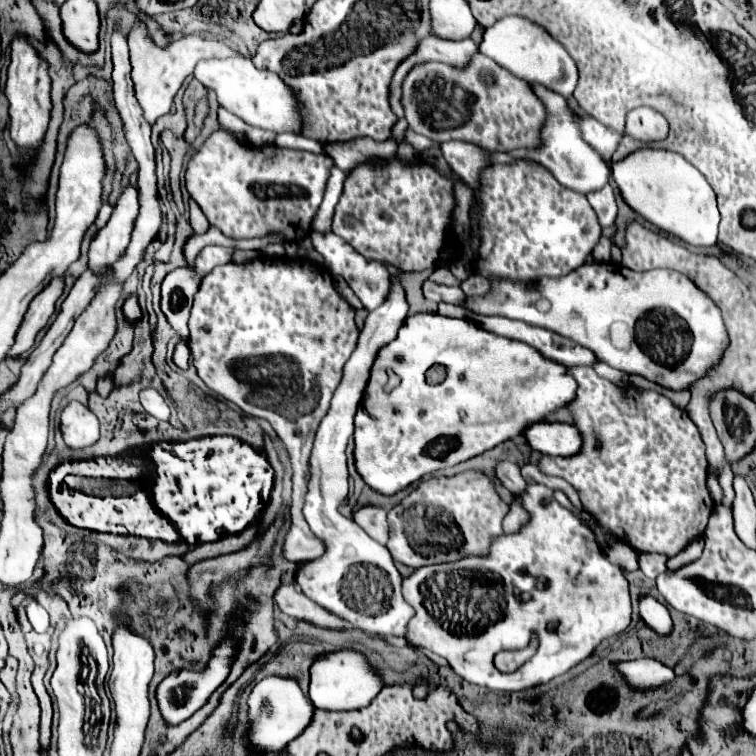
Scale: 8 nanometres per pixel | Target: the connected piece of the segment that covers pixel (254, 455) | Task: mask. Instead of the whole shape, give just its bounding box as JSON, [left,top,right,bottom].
[144,437,274,545]

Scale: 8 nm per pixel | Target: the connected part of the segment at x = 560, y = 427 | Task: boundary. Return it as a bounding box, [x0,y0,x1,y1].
[524,423,582,457]

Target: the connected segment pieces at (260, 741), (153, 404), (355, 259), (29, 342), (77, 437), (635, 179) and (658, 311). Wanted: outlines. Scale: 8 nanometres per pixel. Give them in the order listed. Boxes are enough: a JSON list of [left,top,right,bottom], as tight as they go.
[[248,675,314,753],[140,387,170,421],[310,231,390,311],[8,277,64,357],[60,401,100,449],[612,149,720,247],[464,263,726,391]]

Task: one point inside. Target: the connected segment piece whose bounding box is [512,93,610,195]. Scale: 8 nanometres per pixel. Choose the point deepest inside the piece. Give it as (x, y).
(563, 152)

